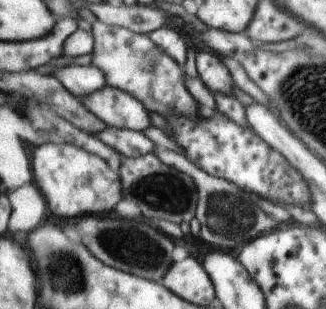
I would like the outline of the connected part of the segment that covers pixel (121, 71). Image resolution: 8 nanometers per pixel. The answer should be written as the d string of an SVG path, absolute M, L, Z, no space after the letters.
M94 21L91 25L92 51L90 61L92 68L98 67L100 73L106 77L104 86L112 89L122 89L126 93L132 93L134 99L148 111L156 111L160 115L170 113L182 113L182 115L202 115L199 106L184 85L182 85L182 67L170 56L154 44L146 33L137 34L124 27L112 27L101 21Z

